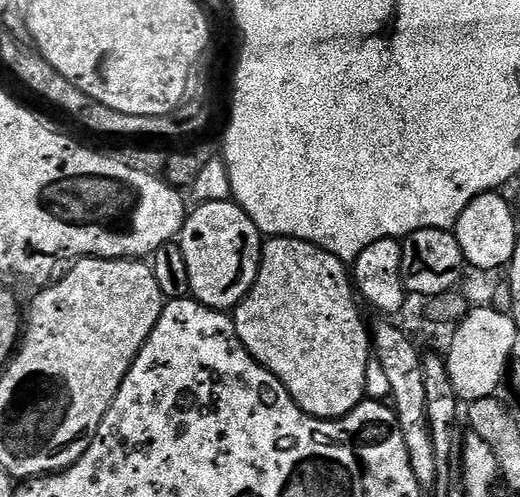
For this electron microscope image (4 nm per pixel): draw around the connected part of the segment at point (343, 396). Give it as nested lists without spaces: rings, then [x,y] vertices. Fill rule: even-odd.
[[[268,237],[260,251],[260,266],[254,285],[234,310],[236,334],[249,355],[286,387],[303,413],[334,421],[345,417],[366,397],[366,373],[370,360],[370,329],[356,306],[354,281],[345,262],[309,241],[293,237]]]

